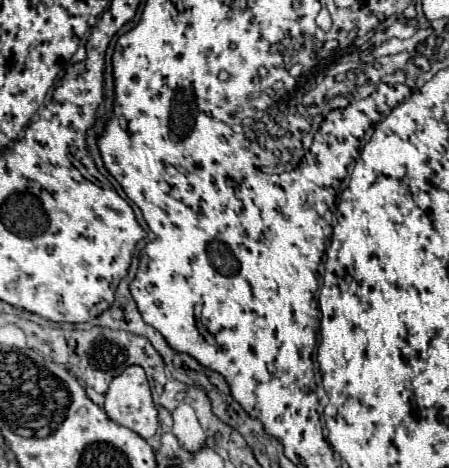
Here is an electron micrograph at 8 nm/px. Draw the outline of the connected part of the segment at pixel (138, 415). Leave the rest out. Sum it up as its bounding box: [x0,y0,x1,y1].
[104,367,158,439]

